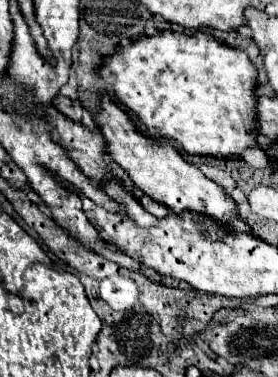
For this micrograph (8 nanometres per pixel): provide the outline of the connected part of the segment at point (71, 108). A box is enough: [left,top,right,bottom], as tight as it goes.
[56,96,82,122]

